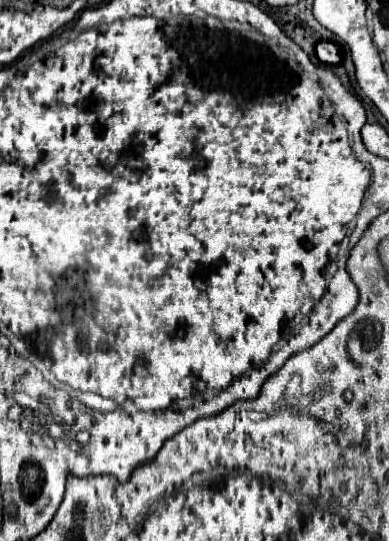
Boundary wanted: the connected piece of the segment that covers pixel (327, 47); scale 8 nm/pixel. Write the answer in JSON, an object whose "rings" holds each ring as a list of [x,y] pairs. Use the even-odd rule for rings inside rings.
{"rings":[[[320,41],[316,45],[316,55],[322,63],[326,65],[338,65],[342,61],[342,53],[340,53],[340,47],[332,41]]]}

